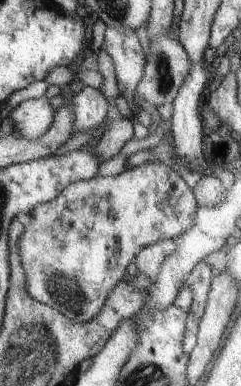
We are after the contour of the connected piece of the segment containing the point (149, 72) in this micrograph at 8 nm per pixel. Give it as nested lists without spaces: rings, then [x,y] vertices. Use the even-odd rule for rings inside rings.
[[[167,34],[158,35],[150,39],[148,46],[148,56],[145,56],[145,68],[142,79],[137,85],[138,98],[154,106],[173,103],[176,99],[178,90],[185,82],[189,72],[190,62],[186,50],[182,44],[174,38],[169,38]]]

